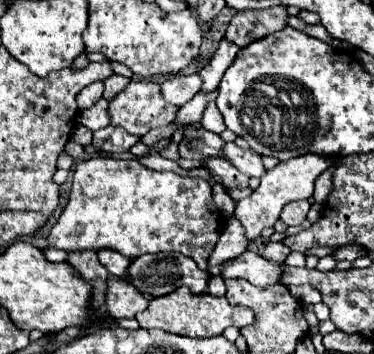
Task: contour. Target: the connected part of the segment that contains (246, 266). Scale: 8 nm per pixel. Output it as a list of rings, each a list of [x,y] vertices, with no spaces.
[[[246,251],[236,259],[230,259],[226,263],[222,263],[222,275],[228,279],[246,279],[256,287],[272,287],[282,283],[282,275],[284,275],[284,267],[282,265],[274,265],[268,263],[264,257],[260,257],[258,253]]]

